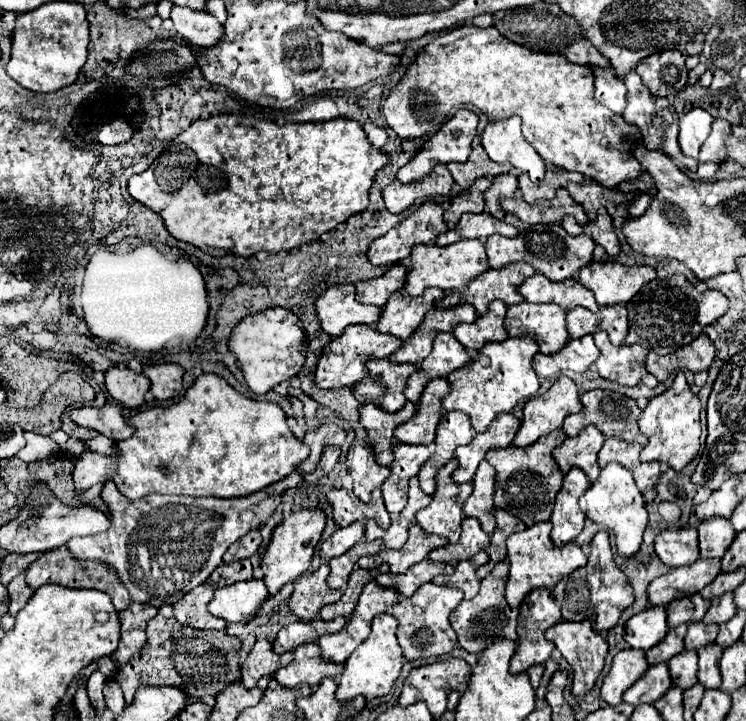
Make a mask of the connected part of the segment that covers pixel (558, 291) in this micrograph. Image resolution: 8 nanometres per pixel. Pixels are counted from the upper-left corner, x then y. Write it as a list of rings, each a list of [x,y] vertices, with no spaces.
[[[533,274],[519,286],[519,292],[527,302],[533,304],[559,304],[565,310],[583,306],[591,312],[599,312],[593,292],[583,288],[583,284],[579,284],[577,278],[551,282],[543,274]]]

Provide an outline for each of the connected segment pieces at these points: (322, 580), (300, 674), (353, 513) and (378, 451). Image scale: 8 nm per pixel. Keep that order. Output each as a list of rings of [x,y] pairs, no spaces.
[[[321,564],[315,572],[303,574],[293,582],[293,594],[289,598],[289,608],[299,620],[315,620],[319,610],[341,598],[341,590],[327,586],[329,566]]]
[[[315,642],[301,644],[293,654],[295,654],[293,662],[285,668],[279,668],[273,674],[273,678],[287,688],[295,688],[297,684],[317,686],[323,678],[331,678],[331,680],[337,682],[337,678],[343,672],[343,666],[325,662],[321,658],[319,646]]]
[[[329,490],[327,498],[333,506],[333,518],[337,526],[349,526],[353,522],[365,522],[375,520],[381,528],[389,528],[389,512],[385,510],[381,490],[375,490],[371,496],[371,502],[361,502],[353,492],[349,490]]]
[[[407,402],[399,412],[383,412],[375,404],[363,404],[359,410],[359,420],[361,426],[369,432],[371,446],[375,450],[375,460],[381,466],[391,466],[393,464],[393,432],[403,420],[409,420],[415,416],[417,404]]]

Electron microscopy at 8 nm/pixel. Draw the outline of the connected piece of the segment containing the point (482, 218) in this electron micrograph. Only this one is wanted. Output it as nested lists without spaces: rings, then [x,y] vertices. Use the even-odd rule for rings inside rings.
[[[463,214],[457,230],[449,230],[445,236],[445,244],[453,244],[459,238],[489,238],[491,234],[501,236],[517,236],[517,228],[509,226],[491,214]]]

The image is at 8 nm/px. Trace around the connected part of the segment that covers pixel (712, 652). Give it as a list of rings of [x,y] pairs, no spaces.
[[[709,644],[707,648],[699,648],[699,672],[697,678],[705,688],[719,688],[721,674],[719,674],[719,656],[723,648],[719,644]]]

